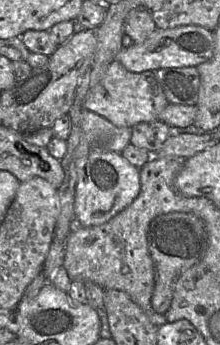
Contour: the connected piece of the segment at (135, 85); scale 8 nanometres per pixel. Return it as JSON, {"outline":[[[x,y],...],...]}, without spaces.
{"outline":[[[114,60],[103,78],[88,92],[84,108],[102,116],[118,128],[132,128],[142,122],[158,120],[168,104],[155,72],[133,73]]]}

